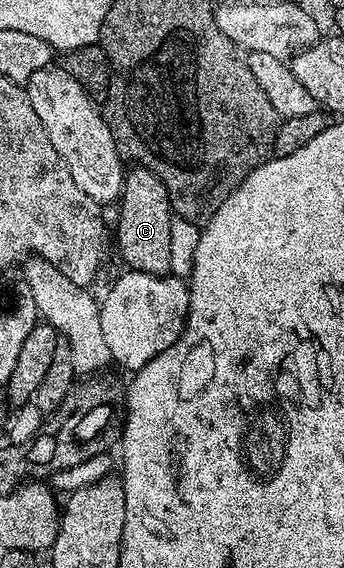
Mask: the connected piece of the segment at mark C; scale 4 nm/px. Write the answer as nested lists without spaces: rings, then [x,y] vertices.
[[[139,166],[127,169],[124,177],[124,190],[118,201],[120,217],[116,220],[116,244],[120,247],[120,256],[133,272],[149,272],[155,276],[167,276],[172,271],[172,251],[170,250],[170,226],[174,219],[172,203],[166,186],[158,174]]]

